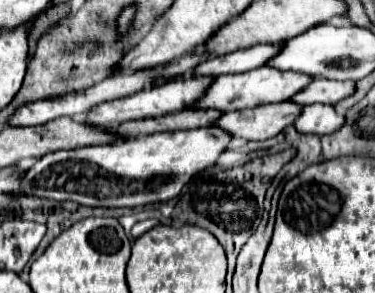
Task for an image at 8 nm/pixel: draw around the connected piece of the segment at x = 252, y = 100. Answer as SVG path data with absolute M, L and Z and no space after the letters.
M259 67L255 71L221 75L215 77L209 91L193 107L215 107L221 111L235 111L235 109L257 107L263 103L277 103L283 99L291 99L295 93L303 91L303 87L307 87L313 79L315 79L313 75L305 75L301 71L281 71L277 67Z

